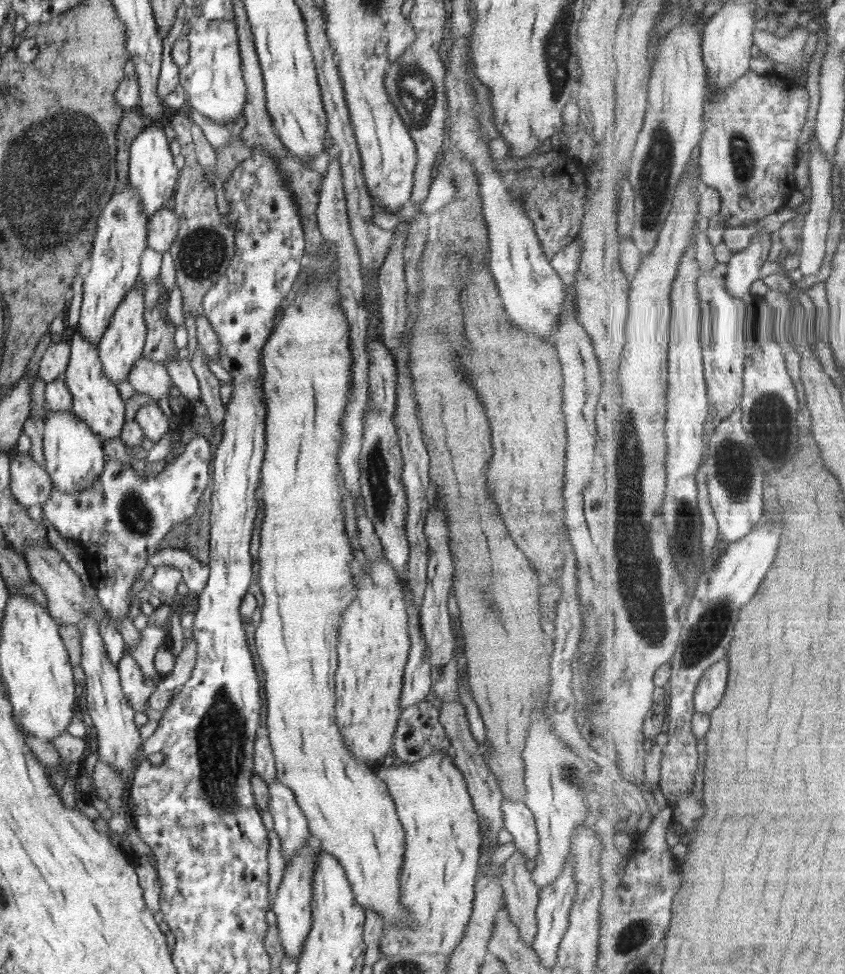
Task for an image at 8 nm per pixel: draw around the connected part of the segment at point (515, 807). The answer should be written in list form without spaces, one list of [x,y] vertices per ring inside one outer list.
[[[502,801],[504,828],[514,837],[516,850],[532,860],[538,854],[538,832],[532,812],[523,802]]]

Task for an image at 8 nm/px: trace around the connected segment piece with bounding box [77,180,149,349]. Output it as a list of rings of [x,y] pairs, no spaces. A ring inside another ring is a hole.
[[[130,180],[126,184],[116,185],[97,218],[90,270],[82,278],[82,305],[77,329],[80,336],[97,349],[102,336],[110,326],[116,307],[122,304],[122,300],[125,300],[130,289],[135,286],[141,256],[147,247],[148,227],[149,222],[143,210],[142,199],[135,194]]]

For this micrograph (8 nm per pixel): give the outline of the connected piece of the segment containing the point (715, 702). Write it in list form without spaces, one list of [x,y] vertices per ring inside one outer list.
[[[728,657],[716,663],[706,673],[697,692],[697,709],[700,712],[710,713],[720,708],[730,686],[730,674],[732,674],[732,666]]]

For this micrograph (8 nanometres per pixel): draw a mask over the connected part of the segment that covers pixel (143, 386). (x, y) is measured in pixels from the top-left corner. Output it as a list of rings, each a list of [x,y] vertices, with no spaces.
[[[142,357],[130,370],[127,380],[136,392],[148,394],[151,397],[150,403],[158,404],[160,398],[171,398],[169,390],[174,384],[162,363]]]

